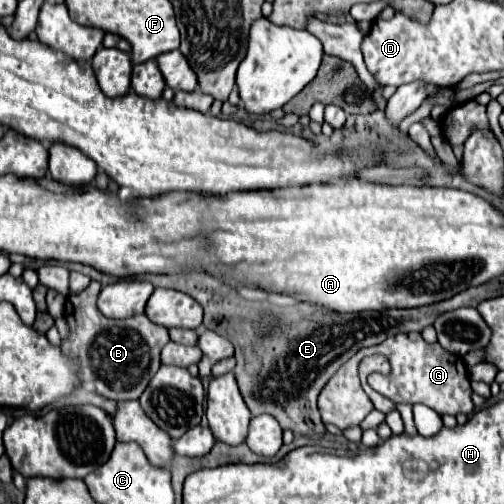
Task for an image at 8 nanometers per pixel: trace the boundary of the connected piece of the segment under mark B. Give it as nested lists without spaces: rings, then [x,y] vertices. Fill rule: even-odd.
[[[91,281],[87,289],[67,297],[65,319],[69,335],[61,341],[61,349],[63,353],[79,357],[79,377],[83,385],[93,387],[99,395],[113,401],[139,399],[159,369],[159,353],[169,341],[169,333],[165,327],[149,321],[147,315],[133,315],[129,319],[103,317],[93,303],[93,285],[101,283]]]

